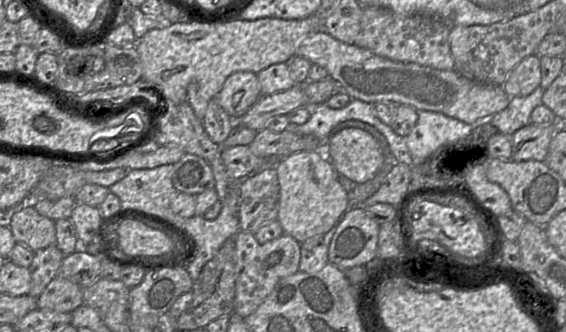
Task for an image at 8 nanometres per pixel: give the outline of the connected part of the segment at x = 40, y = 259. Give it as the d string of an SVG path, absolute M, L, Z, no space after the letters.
M56 244L34 252L29 267L31 275L29 295L38 299L45 287L59 274L63 258L64 254Z

